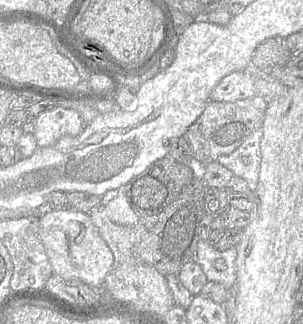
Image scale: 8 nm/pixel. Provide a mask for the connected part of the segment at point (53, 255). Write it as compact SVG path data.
M53 208L39 217L39 236L52 267L52 273L65 280L79 280L95 288L103 288L105 277L112 267L114 257L98 229L92 223L89 212L71 208Z

